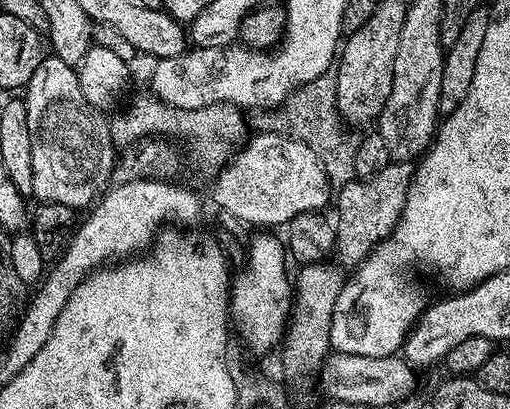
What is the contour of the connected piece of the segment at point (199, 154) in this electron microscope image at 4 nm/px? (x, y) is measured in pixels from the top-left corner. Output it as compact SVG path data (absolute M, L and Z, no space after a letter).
M157 96L149 97L136 99L123 114L109 119L110 136L119 147L129 147L147 136L175 134L186 141L186 146L196 161L203 162L206 166L214 166L213 168L221 168L231 161L232 155L247 137L246 122L242 119L243 111L232 104L221 102L204 108L185 110L161 102Z

